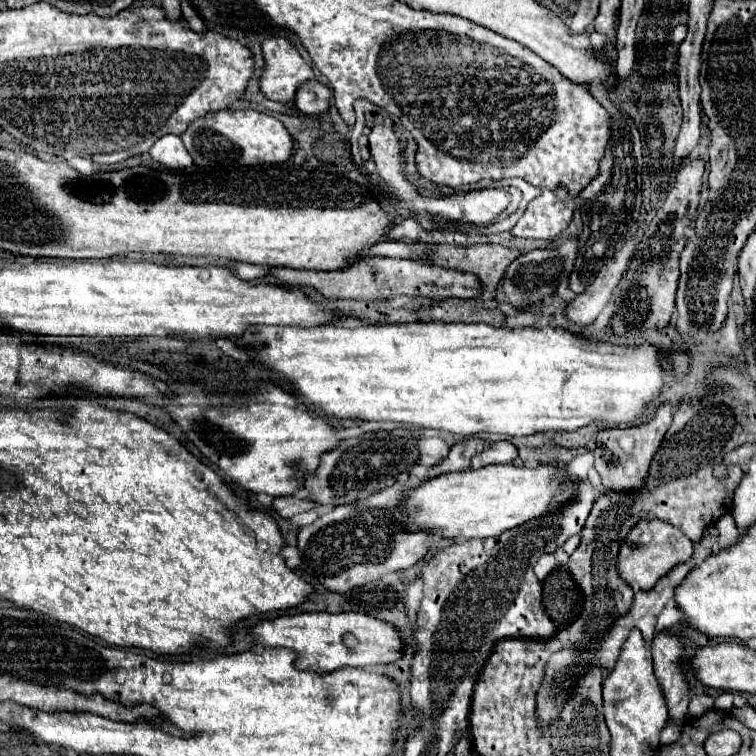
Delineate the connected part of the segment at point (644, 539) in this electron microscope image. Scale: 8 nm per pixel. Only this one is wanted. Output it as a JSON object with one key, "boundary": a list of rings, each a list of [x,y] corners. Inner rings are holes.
{"boundary":[[[641,520],[637,526],[629,530],[627,538],[621,542],[617,554],[617,574],[635,590],[647,592],[677,562],[687,562],[691,554],[693,554],[693,542],[685,534],[681,534],[681,530],[661,520]]]}

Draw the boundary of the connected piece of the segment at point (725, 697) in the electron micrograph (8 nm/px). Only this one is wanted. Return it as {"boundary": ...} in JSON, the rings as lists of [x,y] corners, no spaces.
{"boundary":[[[729,691],[722,692],[715,700],[714,708],[729,712],[733,707],[733,693]]]}

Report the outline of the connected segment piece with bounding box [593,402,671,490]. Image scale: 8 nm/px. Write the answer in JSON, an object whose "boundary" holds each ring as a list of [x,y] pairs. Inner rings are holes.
{"boundary":[[[665,402],[657,408],[655,416],[645,424],[631,426],[631,428],[599,430],[595,434],[597,448],[593,448],[593,456],[595,456],[595,470],[599,472],[603,486],[609,490],[631,490],[635,486],[641,486],[649,470],[649,462],[669,426],[671,426],[671,404]]]}

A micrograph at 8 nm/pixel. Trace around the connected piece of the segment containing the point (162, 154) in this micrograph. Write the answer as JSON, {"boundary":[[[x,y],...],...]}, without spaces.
{"boundary":[[[167,134],[165,138],[159,138],[153,148],[149,150],[151,158],[163,164],[167,170],[179,172],[179,170],[189,170],[193,166],[193,160],[189,152],[185,150],[183,142],[175,134]]]}

